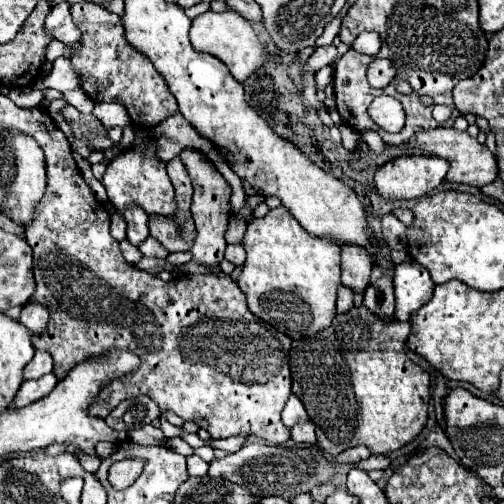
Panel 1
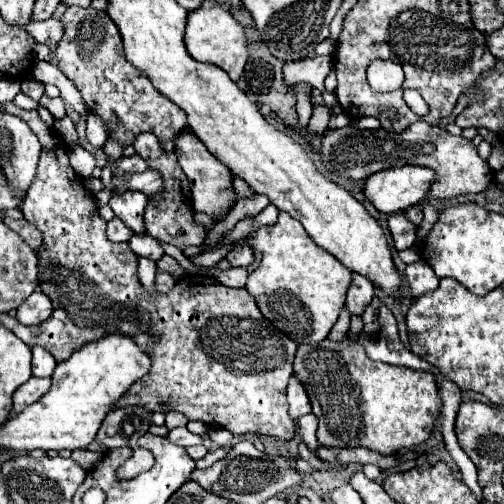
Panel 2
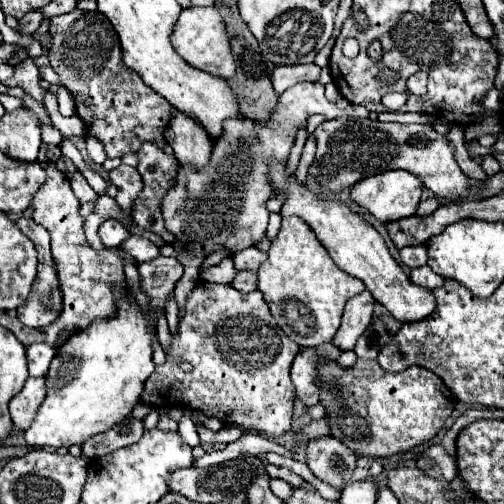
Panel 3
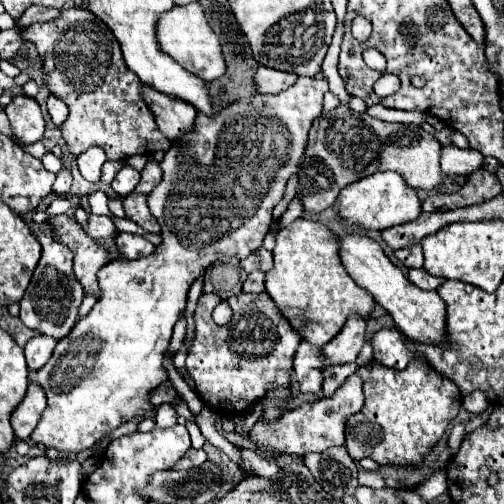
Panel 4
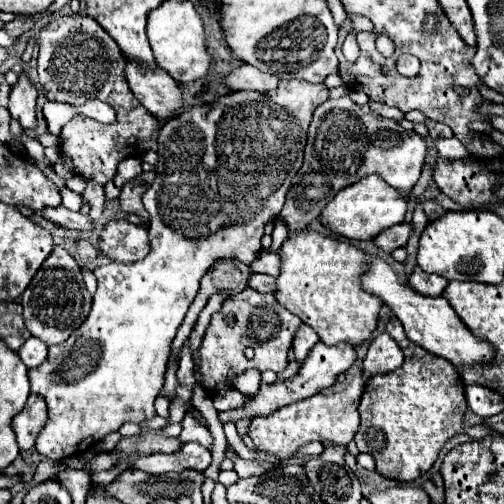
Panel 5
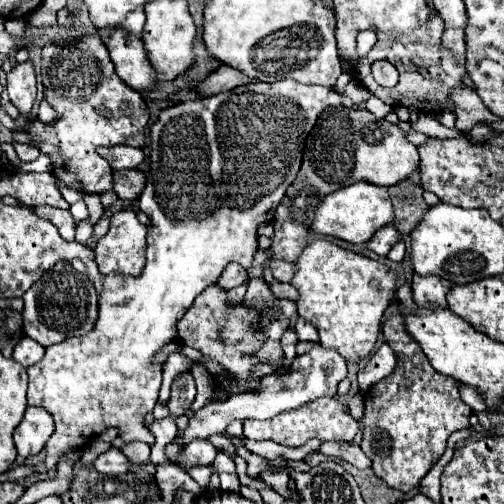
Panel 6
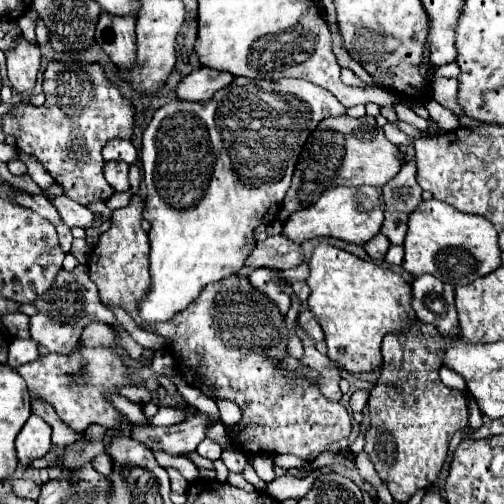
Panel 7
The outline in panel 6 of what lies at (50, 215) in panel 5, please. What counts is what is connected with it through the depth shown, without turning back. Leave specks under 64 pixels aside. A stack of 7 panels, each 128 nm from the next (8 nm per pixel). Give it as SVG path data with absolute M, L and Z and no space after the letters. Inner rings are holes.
M38 206L38 208L34 208L34 212L40 218L50 220L58 228L58 232L60 232L60 236L64 240L68 240L68 242L74 240L74 228L76 228L76 224L74 224L74 218L70 216L68 210L58 210L58 208L52 208L52 206Z

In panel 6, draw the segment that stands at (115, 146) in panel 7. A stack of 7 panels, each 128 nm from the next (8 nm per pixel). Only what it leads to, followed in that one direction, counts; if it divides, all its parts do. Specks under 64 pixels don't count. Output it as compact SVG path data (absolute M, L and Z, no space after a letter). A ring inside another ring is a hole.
M116 146L116 148L100 148L100 156L108 160L108 164L114 170L124 170L124 168L136 168L142 160L144 154L140 148L132 146Z

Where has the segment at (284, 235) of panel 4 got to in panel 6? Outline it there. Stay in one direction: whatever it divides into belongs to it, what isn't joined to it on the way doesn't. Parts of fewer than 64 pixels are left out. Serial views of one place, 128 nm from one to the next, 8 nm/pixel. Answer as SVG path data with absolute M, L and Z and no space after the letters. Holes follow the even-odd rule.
M314 240L304 248L292 284L300 290L298 314L312 322L320 332L320 344L334 348L346 362L368 358L380 334L386 308L396 294L394 272L378 260L344 250L328 240Z

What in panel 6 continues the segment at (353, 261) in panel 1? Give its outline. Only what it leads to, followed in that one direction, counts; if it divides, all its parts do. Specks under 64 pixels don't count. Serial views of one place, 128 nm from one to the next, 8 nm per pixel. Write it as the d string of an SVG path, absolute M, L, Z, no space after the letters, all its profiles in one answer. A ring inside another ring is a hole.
M316 344L310 352L296 356L292 366L286 372L276 372L276 374L264 376L260 392L236 394L224 402L208 402L202 410L198 410L194 414L194 418L190 418L188 428L178 434L182 440L180 444L186 446L196 438L208 438L212 434L222 434L232 420L248 420L248 418L268 420L280 412L298 408L316 398L322 398L322 396L334 398L338 382L344 378L346 378L346 360L342 360L342 356L336 350L328 350L320 344Z

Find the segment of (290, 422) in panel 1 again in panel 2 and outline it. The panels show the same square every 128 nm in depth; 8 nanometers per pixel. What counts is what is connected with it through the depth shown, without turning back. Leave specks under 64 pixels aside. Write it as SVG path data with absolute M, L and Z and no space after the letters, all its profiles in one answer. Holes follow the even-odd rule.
M292 376L288 382L288 404L290 404L290 416L294 420L312 412L308 394L304 392L304 386L300 386L300 380L296 380L296 376Z

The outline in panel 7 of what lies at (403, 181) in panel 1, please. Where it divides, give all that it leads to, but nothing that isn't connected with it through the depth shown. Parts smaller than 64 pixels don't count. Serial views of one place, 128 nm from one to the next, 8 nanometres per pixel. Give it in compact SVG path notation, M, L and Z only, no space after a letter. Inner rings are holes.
M336 186L326 190L312 206L294 212L284 224L282 234L290 238L296 244L302 244L310 238L322 238L332 236L354 244L366 244L370 238L374 238L380 232L384 220L382 210L382 188L374 186L360 186L360 188L346 188Z

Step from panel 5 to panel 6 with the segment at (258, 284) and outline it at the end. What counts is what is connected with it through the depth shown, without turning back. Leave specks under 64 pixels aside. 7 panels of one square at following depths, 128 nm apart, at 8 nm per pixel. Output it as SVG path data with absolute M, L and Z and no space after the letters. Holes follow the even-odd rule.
M274 282L270 284L270 290L276 298L288 298L288 300L298 300L298 292L296 288L292 288L292 284L280 284L280 282Z

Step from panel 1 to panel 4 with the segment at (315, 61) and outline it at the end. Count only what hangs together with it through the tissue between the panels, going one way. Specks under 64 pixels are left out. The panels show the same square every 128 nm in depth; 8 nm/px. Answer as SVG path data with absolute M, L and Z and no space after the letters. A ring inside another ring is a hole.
M258 66L254 84L260 94L278 94L278 92L290 88L296 82L296 78L298 76L290 74L290 72L280 72L280 70L272 70L266 66Z

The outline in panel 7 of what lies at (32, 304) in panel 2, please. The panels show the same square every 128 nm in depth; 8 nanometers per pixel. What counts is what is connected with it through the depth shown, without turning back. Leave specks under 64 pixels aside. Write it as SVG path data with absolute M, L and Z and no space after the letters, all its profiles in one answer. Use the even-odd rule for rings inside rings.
M78 264L72 272L62 270L58 274L56 284L34 306L38 308L38 314L30 318L32 340L46 346L50 352L56 352L56 354L72 354L78 346L84 326L94 320L108 322L108 324L120 324L114 312L98 300L96 284L90 280L88 270L82 264Z

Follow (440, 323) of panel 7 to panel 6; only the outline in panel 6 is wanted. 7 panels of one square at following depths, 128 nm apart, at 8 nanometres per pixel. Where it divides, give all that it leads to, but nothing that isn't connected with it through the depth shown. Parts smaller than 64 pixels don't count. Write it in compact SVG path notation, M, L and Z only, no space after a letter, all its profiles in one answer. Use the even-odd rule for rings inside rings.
M418 276L412 278L412 298L418 308L448 308L446 294L452 290L448 280L438 276Z

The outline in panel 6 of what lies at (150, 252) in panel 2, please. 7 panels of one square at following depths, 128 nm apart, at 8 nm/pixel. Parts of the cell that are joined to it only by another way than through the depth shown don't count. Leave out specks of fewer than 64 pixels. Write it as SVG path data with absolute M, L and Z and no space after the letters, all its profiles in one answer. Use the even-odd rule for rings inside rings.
M132 208L120 210L112 216L110 230L98 240L96 264L100 274L128 274L138 276L146 264L146 226L142 226Z

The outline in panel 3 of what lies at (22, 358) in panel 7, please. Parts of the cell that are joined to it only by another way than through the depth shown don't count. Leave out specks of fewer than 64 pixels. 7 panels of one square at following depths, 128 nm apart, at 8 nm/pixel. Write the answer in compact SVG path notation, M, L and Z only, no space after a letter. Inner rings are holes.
M40 342L30 344L30 346L26 348L26 358L28 358L28 372L30 372L30 376L34 376L34 378L44 376L44 374L48 372L48 366L50 366L54 354L56 354L56 348L52 348L52 346L48 346L48 344L40 344Z

